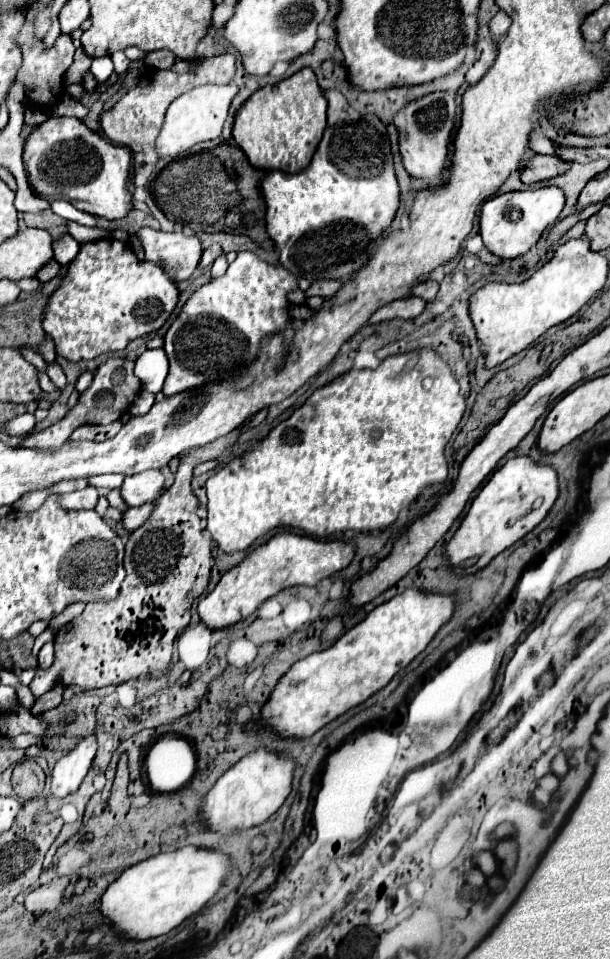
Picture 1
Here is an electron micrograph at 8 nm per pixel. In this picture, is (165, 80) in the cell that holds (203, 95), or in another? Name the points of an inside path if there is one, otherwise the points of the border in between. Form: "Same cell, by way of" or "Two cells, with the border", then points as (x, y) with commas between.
Two cells, with the border (159, 156), (155, 149), (156, 138), (163, 126), (170, 104), (178, 96), (200, 86)

